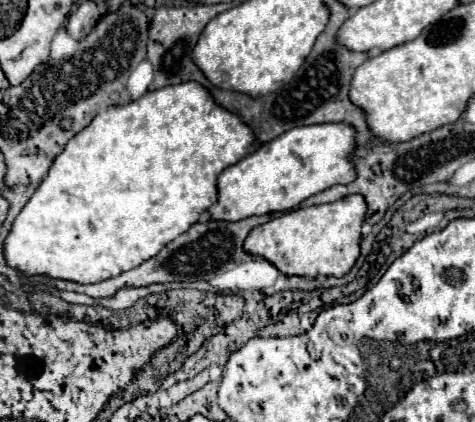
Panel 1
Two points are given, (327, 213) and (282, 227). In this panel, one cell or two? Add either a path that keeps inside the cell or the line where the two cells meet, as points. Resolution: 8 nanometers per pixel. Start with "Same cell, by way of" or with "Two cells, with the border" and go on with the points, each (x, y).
Same cell, by way of (304, 215)

